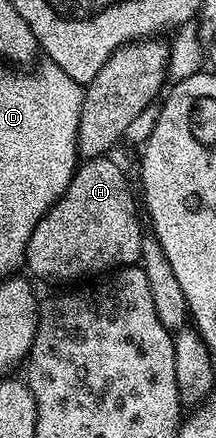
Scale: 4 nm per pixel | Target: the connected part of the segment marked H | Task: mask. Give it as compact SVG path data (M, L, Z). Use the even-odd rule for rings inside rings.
M104 155L102 157L92 157L81 161L72 175L72 180L67 186L66 192L51 206L44 214L42 220L35 225L34 232L31 233L30 240L27 241L27 252L25 254L25 267L29 269L36 277L50 282L68 282L71 278L80 278L90 274L102 274L117 268L123 268L127 265L135 265L141 254L141 240L144 237L144 231L140 228L140 220L136 212L138 210L138 202L134 200L130 184L120 168L119 164L114 161L113 157Z

